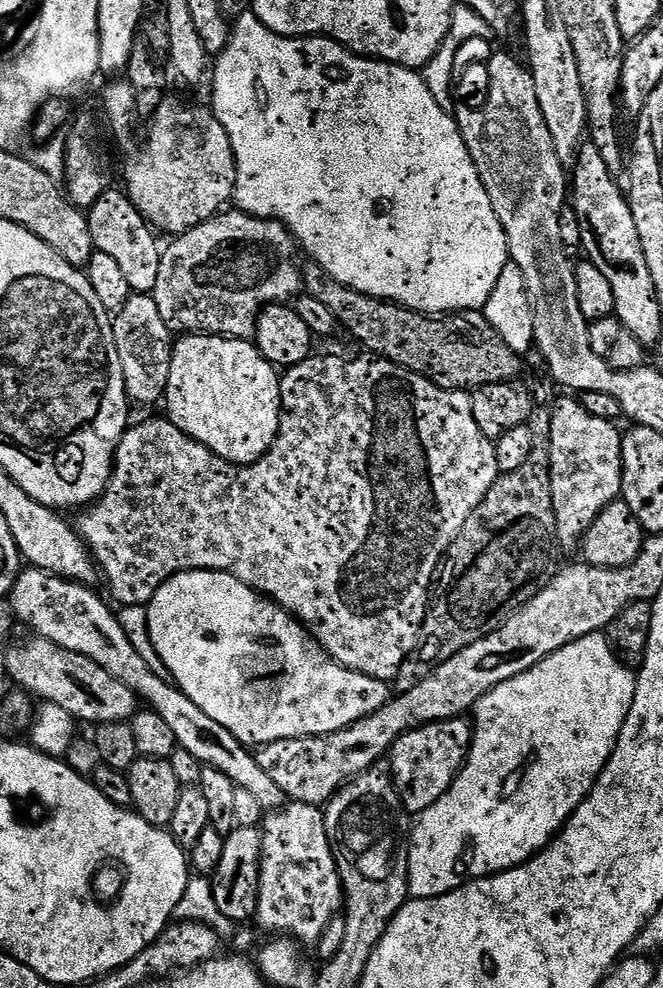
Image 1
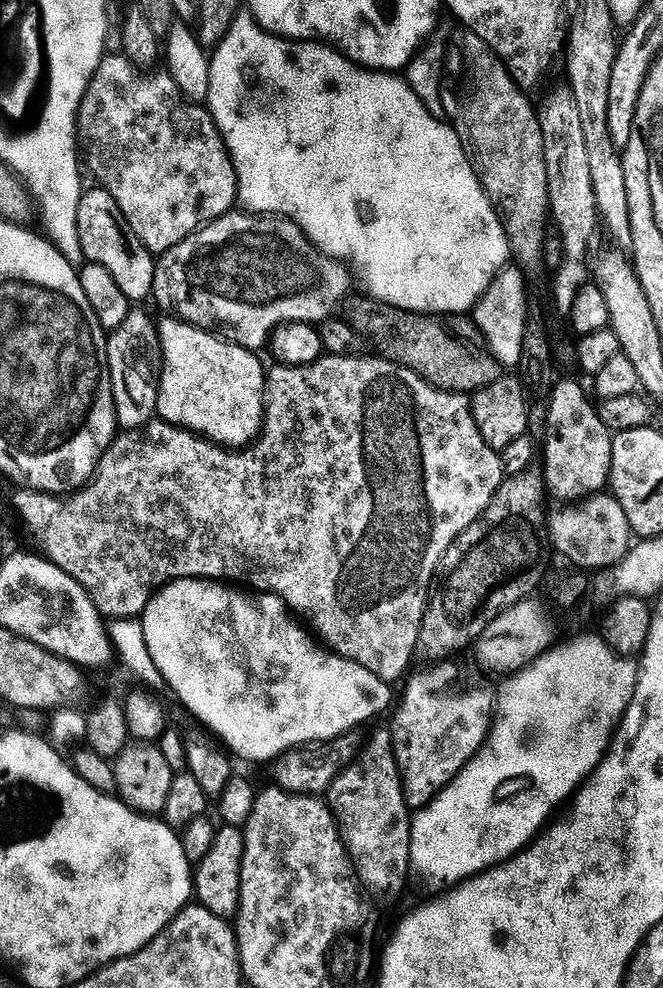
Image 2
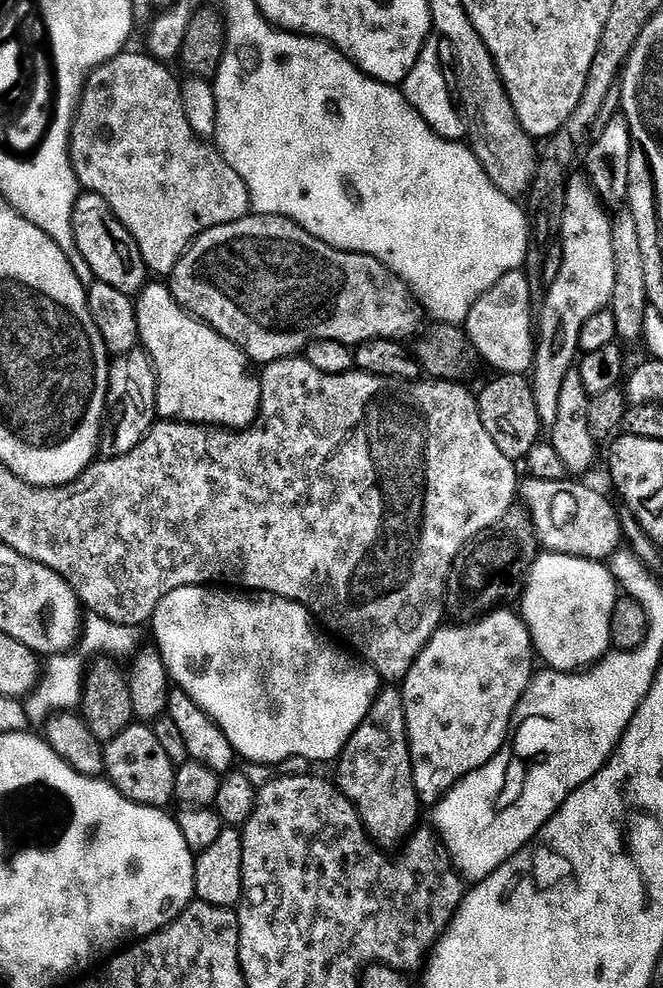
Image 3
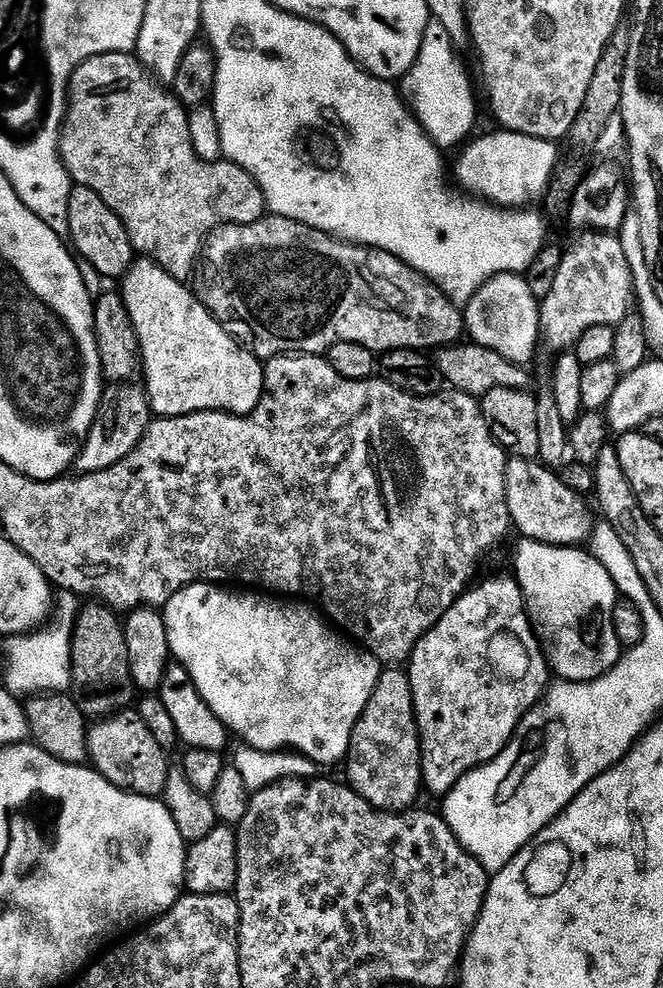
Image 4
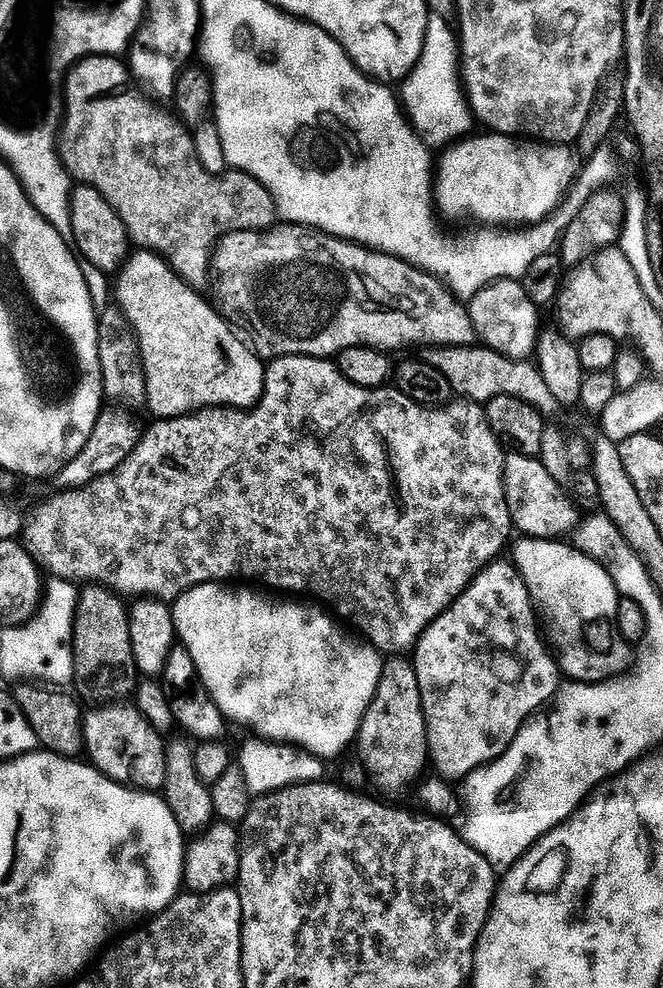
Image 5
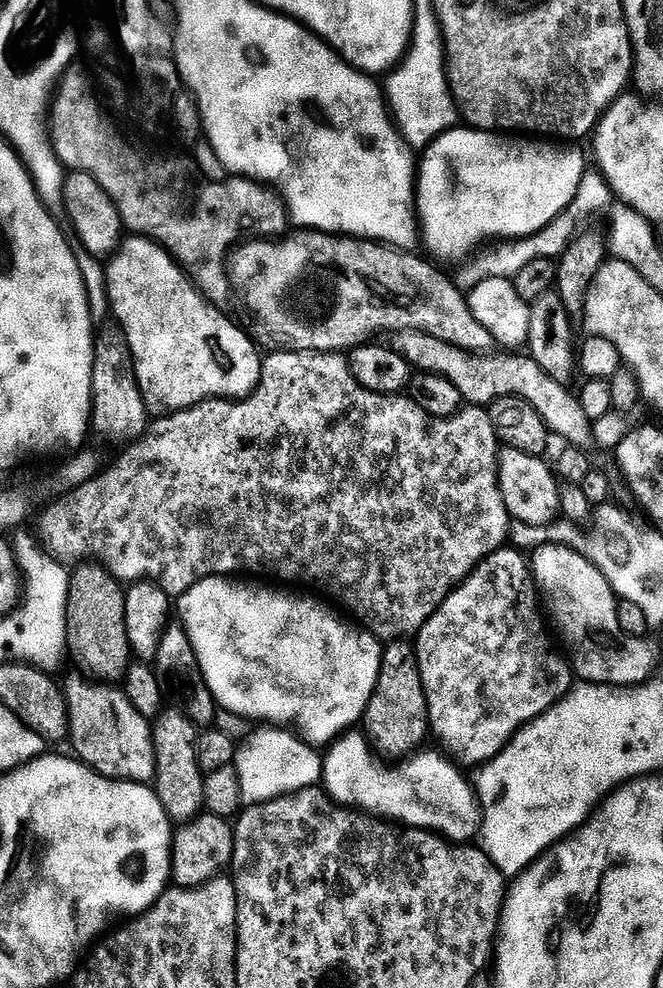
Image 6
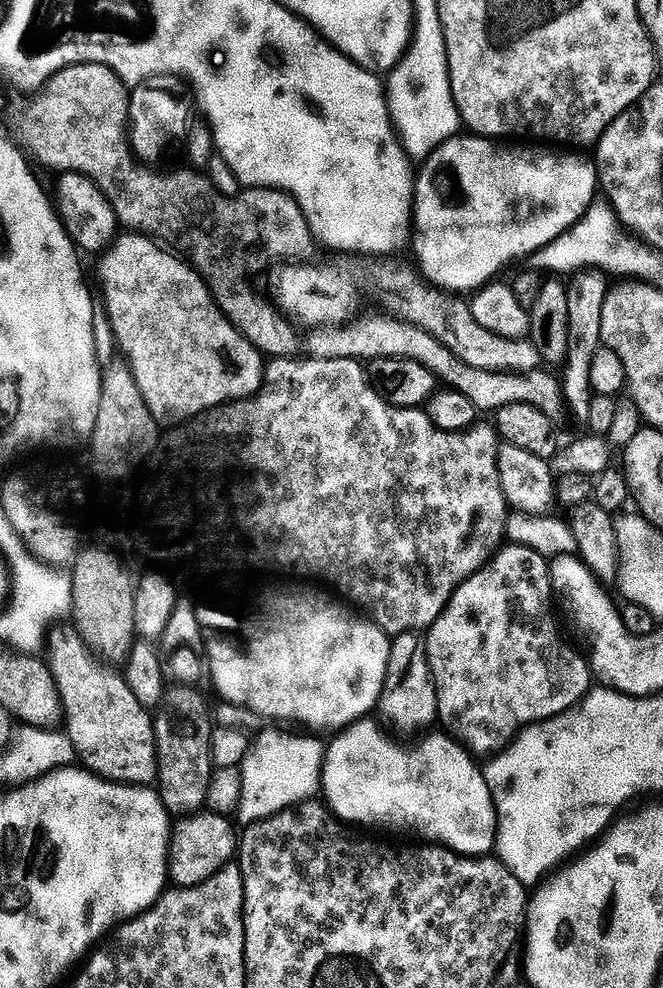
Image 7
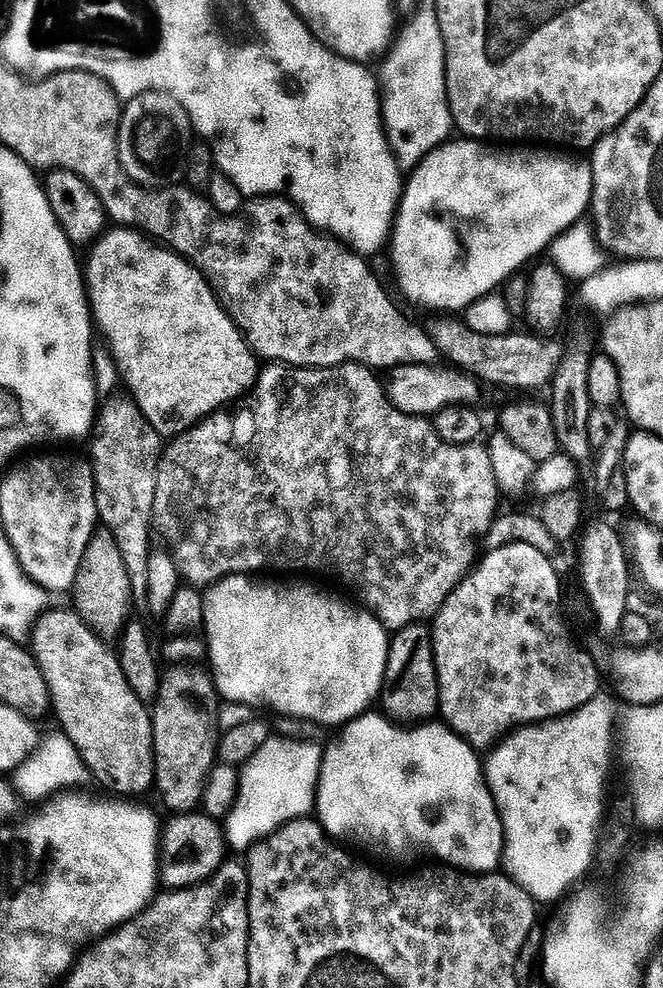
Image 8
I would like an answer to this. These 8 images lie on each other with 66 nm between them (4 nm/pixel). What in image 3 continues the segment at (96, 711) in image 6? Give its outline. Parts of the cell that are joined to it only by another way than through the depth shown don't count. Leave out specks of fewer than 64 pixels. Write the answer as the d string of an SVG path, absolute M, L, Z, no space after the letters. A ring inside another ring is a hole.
M134 722L118 738L114 738L108 744L103 745L105 770L107 779L118 789L127 800L133 800L139 804L145 804L151 808L167 809L168 803L176 800L175 796L175 778L177 765L170 762L170 757L166 754L162 742L158 742L155 727L149 726L144 722Z

